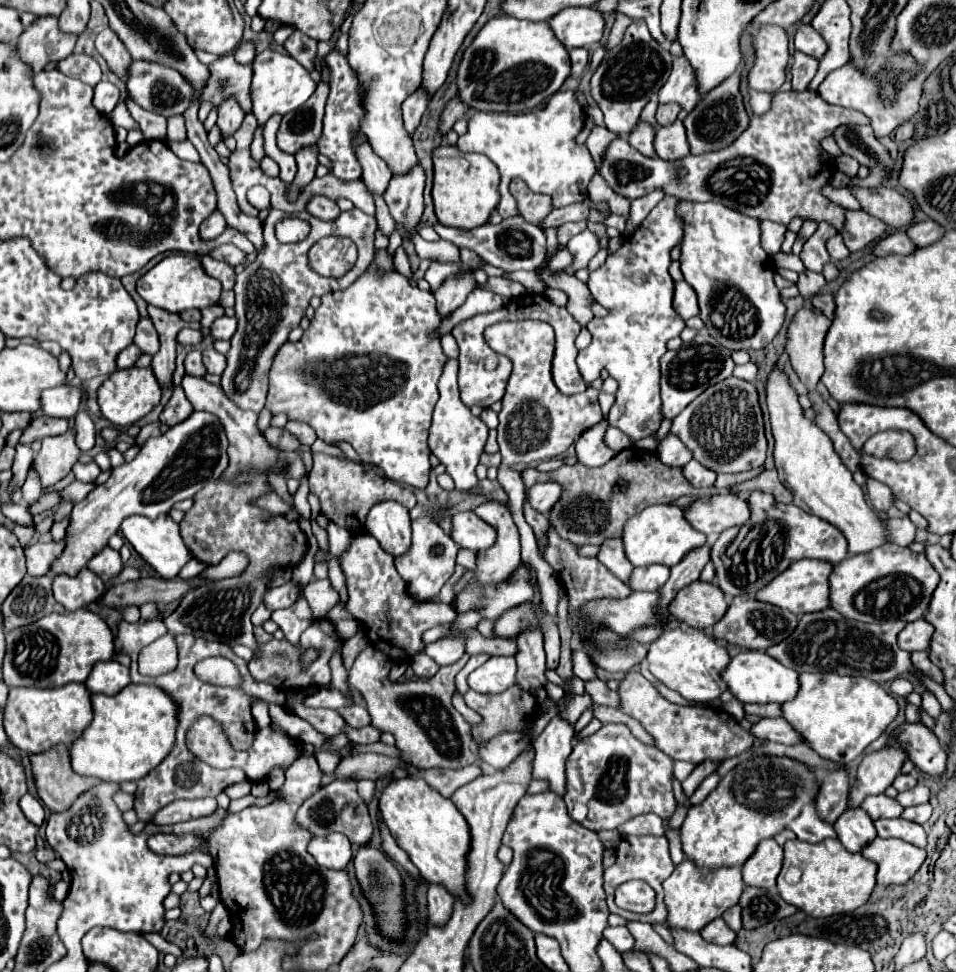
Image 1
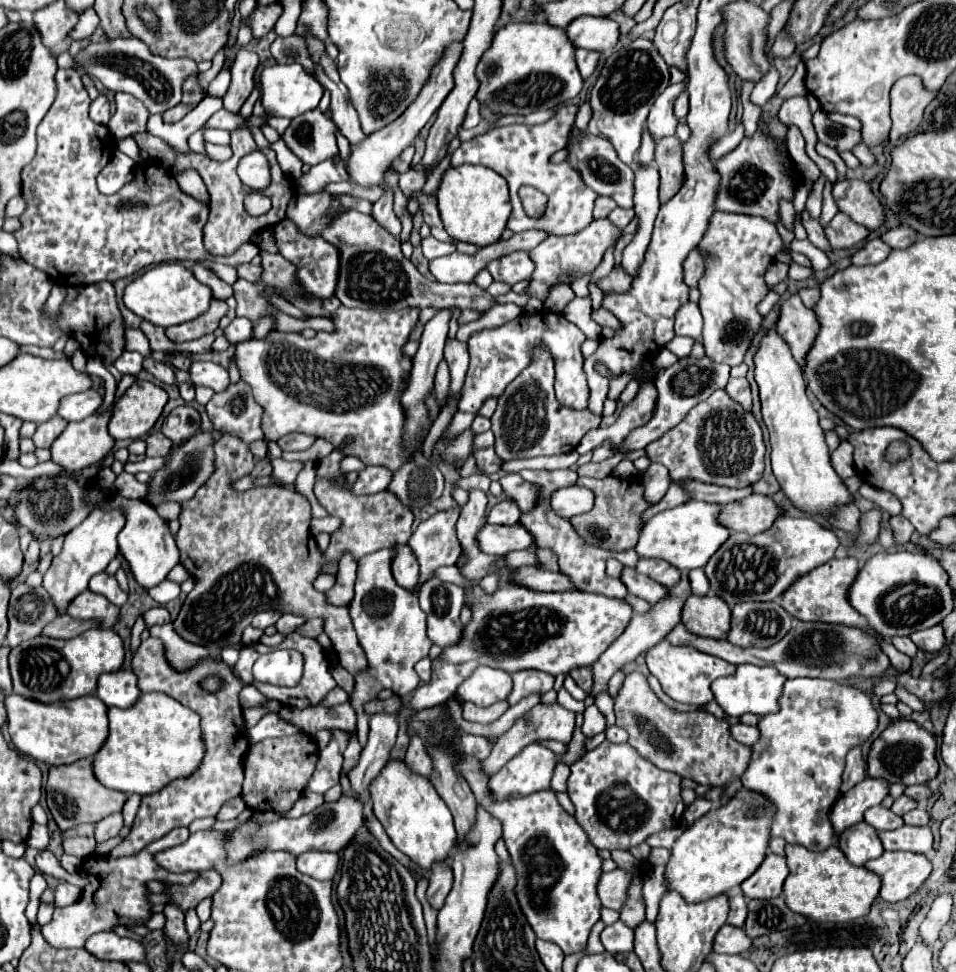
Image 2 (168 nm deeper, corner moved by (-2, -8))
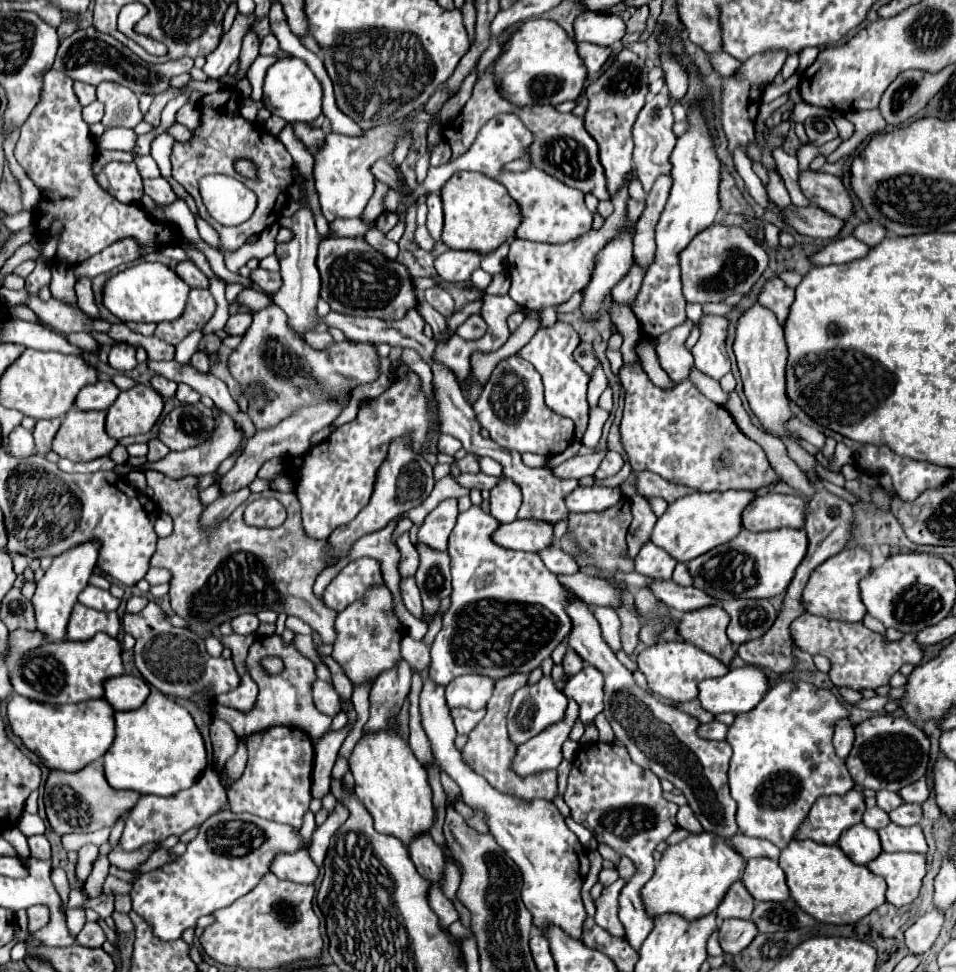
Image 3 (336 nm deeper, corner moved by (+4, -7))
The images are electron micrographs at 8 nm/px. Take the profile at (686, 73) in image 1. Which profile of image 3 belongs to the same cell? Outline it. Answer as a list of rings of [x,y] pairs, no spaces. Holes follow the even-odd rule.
[[[666,92],[656,94],[654,98],[650,98],[646,102],[646,106],[642,108],[642,112],[638,114],[634,128],[632,128],[632,136],[634,136],[634,166],[636,166],[636,176],[640,178],[644,192],[650,192],[654,180],[660,174],[670,174],[670,152],[674,150],[676,144],[676,136],[672,132],[672,100]]]

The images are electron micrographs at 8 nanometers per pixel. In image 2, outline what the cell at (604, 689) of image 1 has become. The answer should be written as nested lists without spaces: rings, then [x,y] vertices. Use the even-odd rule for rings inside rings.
[[[572,669],[572,673],[568,673],[576,683],[578,687],[582,687],[586,693],[590,693],[592,689],[592,671],[590,669]]]

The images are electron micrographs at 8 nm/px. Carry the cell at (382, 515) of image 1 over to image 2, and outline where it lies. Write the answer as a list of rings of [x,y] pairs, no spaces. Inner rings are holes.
[[[396,545],[396,547],[398,547],[398,553],[396,553],[394,563],[392,563],[394,579],[406,591],[416,593],[418,591],[416,589],[418,579],[420,579],[420,565],[418,565],[418,561],[416,561],[416,557],[408,545]]]

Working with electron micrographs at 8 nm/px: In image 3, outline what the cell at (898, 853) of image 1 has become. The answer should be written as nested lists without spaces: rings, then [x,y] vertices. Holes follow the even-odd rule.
[[[882,852],[876,860],[868,864],[868,870],[886,880],[886,902],[900,908],[910,904],[918,896],[922,878],[926,874],[926,860],[922,854]]]

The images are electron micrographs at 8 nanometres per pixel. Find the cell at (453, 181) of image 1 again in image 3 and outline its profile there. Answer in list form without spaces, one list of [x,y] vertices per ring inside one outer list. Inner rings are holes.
[[[460,172],[454,174],[444,188],[440,190],[442,204],[444,204],[444,230],[442,230],[442,242],[448,248],[454,250],[478,250],[478,252],[494,252],[504,240],[514,236],[514,228],[518,226],[518,206],[508,196],[506,188],[498,184],[496,180],[480,174],[480,172]]]

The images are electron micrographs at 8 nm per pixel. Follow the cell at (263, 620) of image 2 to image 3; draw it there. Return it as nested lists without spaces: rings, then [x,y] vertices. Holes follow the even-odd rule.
[[[242,614],[232,620],[232,628],[236,634],[254,634],[258,626],[260,626],[260,620],[256,614]]]

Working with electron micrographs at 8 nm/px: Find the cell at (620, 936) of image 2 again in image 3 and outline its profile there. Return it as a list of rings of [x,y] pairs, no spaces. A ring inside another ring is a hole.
[[[618,878],[614,884],[606,886],[602,890],[602,896],[596,900],[596,916],[594,916],[594,920],[596,920],[596,924],[600,928],[610,932],[610,936],[614,936],[614,938],[624,936],[622,922],[618,920],[618,894],[620,894],[624,884],[626,884],[626,880]]]

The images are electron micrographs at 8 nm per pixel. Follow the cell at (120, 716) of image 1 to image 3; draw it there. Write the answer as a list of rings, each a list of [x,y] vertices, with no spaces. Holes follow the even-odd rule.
[[[152,690],[138,710],[116,712],[114,744],[104,754],[104,774],[112,788],[170,796],[190,788],[206,768],[204,740],[190,712],[166,694]]]

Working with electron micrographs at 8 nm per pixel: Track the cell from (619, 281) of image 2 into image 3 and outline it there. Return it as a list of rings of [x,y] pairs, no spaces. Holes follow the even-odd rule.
[[[610,300],[608,314],[610,314],[612,322],[618,326],[620,334],[624,336],[624,344],[622,344],[620,352],[624,356],[624,366],[630,366],[638,360],[634,346],[636,346],[636,340],[640,340],[640,324],[628,306],[616,304],[614,300]]]

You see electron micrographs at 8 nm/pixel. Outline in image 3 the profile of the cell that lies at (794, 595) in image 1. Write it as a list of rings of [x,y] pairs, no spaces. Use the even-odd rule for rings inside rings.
[[[852,546],[842,550],[840,554],[832,556],[824,564],[820,564],[812,574],[810,580],[802,592],[802,606],[808,614],[814,616],[824,616],[828,620],[840,620],[840,622],[862,622],[866,616],[866,608],[862,606],[860,592],[858,592],[858,582],[860,576],[866,576],[872,568],[870,562],[870,552],[864,548]]]

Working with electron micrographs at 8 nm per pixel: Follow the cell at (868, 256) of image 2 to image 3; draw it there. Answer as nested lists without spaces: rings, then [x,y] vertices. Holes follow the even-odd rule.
[[[850,236],[850,238],[838,238],[838,240],[832,240],[828,242],[814,258],[812,262],[816,264],[846,264],[846,262],[852,262],[852,260],[860,260],[864,256],[868,256],[872,248],[866,246],[864,242],[860,242],[858,238]]]

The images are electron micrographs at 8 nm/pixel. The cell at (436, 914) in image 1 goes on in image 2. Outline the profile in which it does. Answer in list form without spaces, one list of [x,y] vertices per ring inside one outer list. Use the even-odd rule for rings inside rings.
[[[442,861],[440,865],[432,865],[432,869],[428,871],[428,901],[434,909],[440,909],[440,905],[444,905],[446,895],[452,889],[452,867],[450,863]]]

